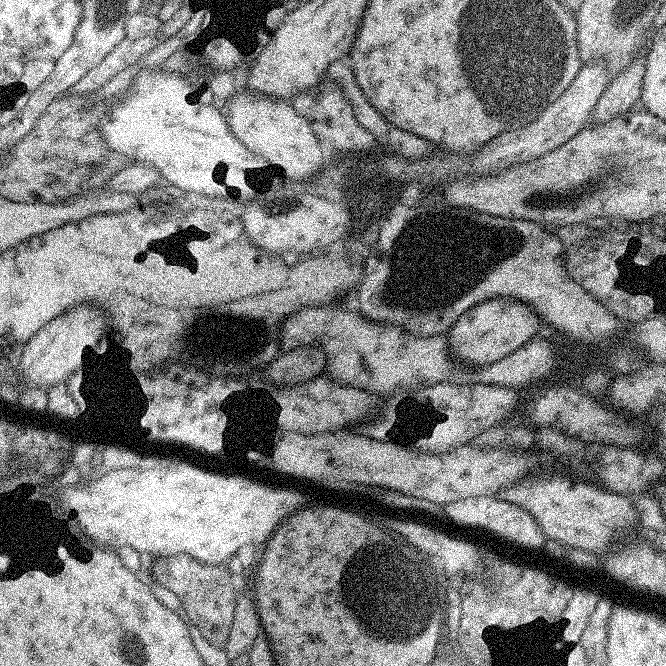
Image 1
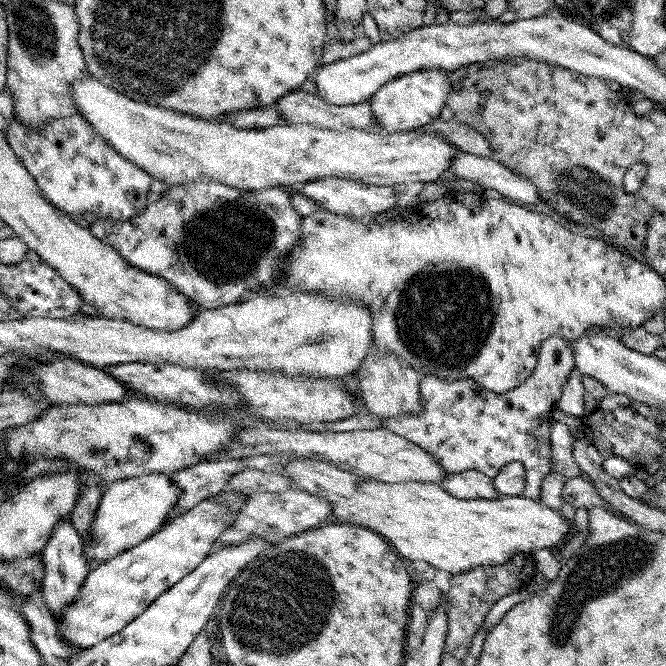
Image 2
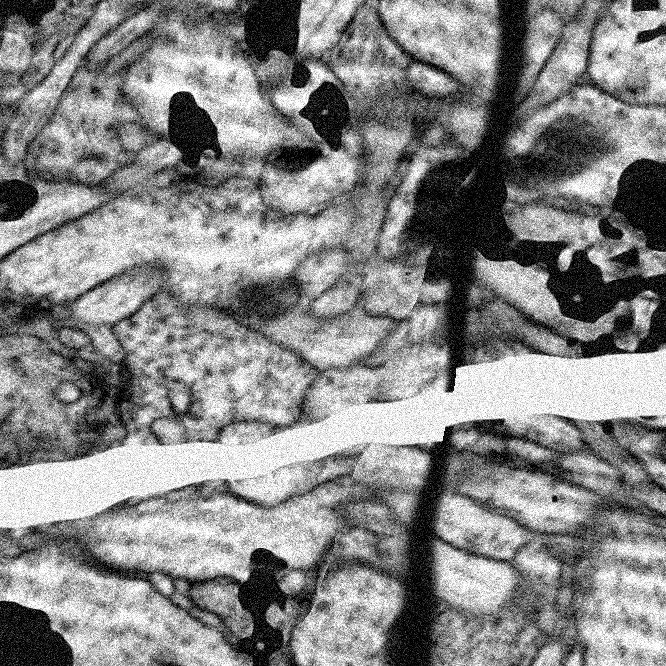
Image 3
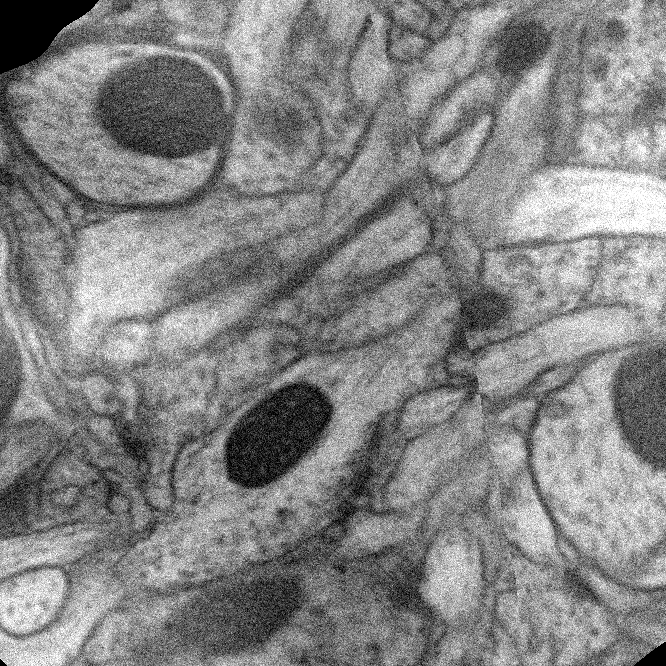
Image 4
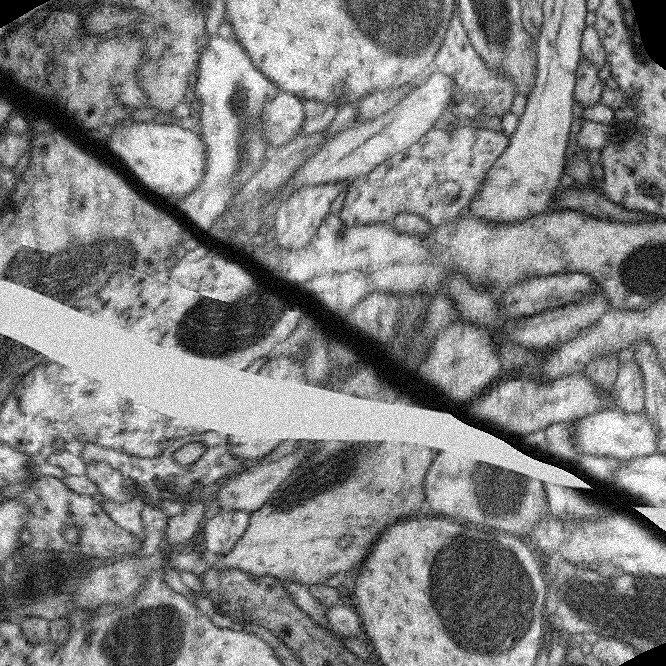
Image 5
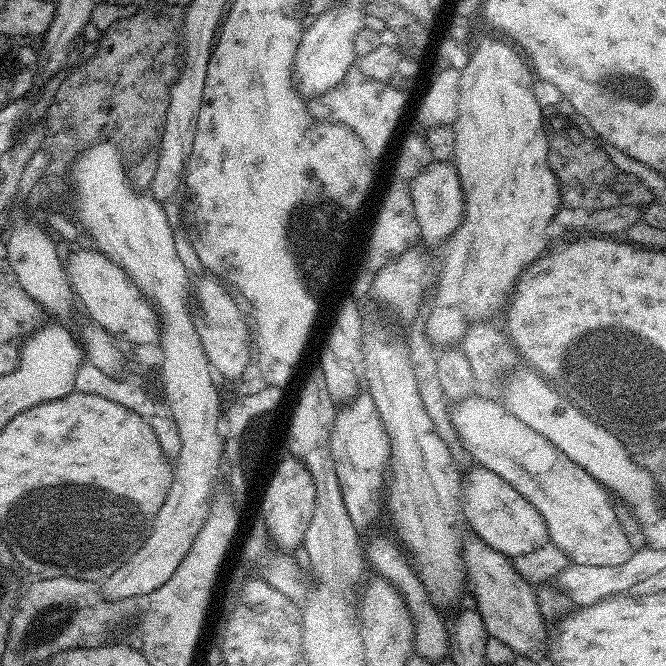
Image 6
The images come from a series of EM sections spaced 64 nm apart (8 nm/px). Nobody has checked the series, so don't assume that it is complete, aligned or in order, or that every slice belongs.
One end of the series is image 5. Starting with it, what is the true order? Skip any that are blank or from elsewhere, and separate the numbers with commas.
5, 4, 2, 6, 1, 3

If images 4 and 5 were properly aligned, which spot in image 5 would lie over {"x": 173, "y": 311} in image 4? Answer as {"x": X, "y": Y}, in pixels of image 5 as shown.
{"x": 272, "y": 496}

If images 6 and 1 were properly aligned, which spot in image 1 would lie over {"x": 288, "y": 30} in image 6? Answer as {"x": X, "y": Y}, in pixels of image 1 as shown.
{"x": 27, "y": 318}

